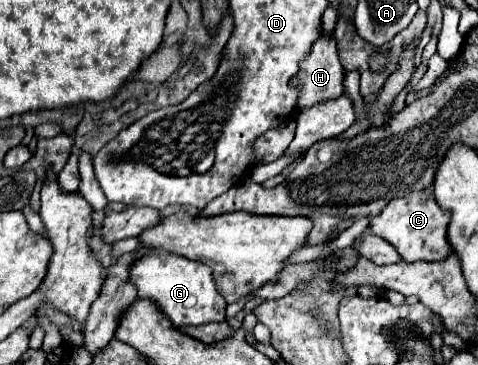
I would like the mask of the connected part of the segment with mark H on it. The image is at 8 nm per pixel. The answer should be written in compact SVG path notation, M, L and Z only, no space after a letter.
M321 29L319 39L315 39L315 43L311 45L309 57L299 63L299 73L291 81L291 85L299 89L299 99L297 99L295 115L299 115L301 111L305 111L309 107L315 107L317 103L341 97L343 95L343 77L345 77L345 69L343 69L343 65L339 61L337 41L335 41L333 35L329 35L325 29Z

